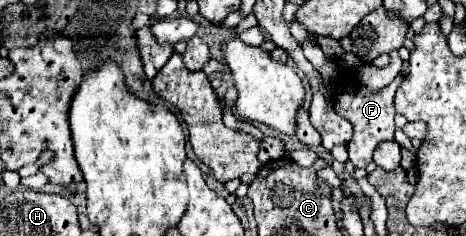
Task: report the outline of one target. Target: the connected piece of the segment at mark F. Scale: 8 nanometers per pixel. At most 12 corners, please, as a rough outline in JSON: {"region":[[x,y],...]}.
{"region":[[339,68],[333,108],[353,124],[347,144],[355,168],[373,160],[393,140],[395,90],[357,88],[351,68]]}

